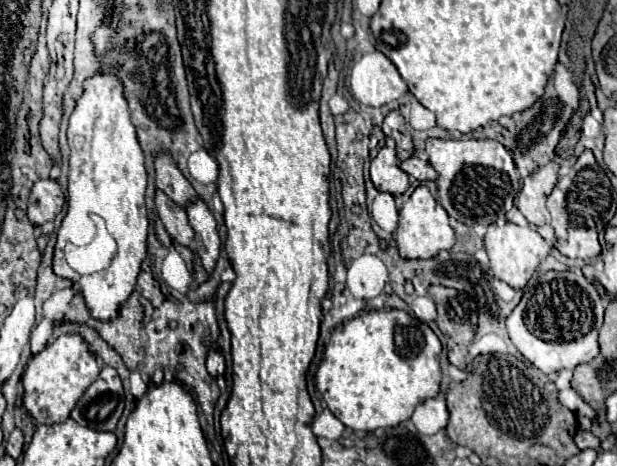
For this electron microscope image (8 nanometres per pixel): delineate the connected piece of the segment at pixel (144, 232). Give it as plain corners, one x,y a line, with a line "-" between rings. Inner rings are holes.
100,74
84,82
84,94
78,100
68,128
70,144
70,176
68,176
68,212
58,230
58,244
54,250
54,274
78,284
86,308
96,320
114,320
120,316
122,304
128,302
140,266
148,254
148,214
144,206
146,170
144,154
136,140
136,130
130,120
128,104
122,96
122,86
114,74
-
72,214
96,214
104,218
108,232
118,244
112,264
96,274
80,276
66,264
64,246
70,240

